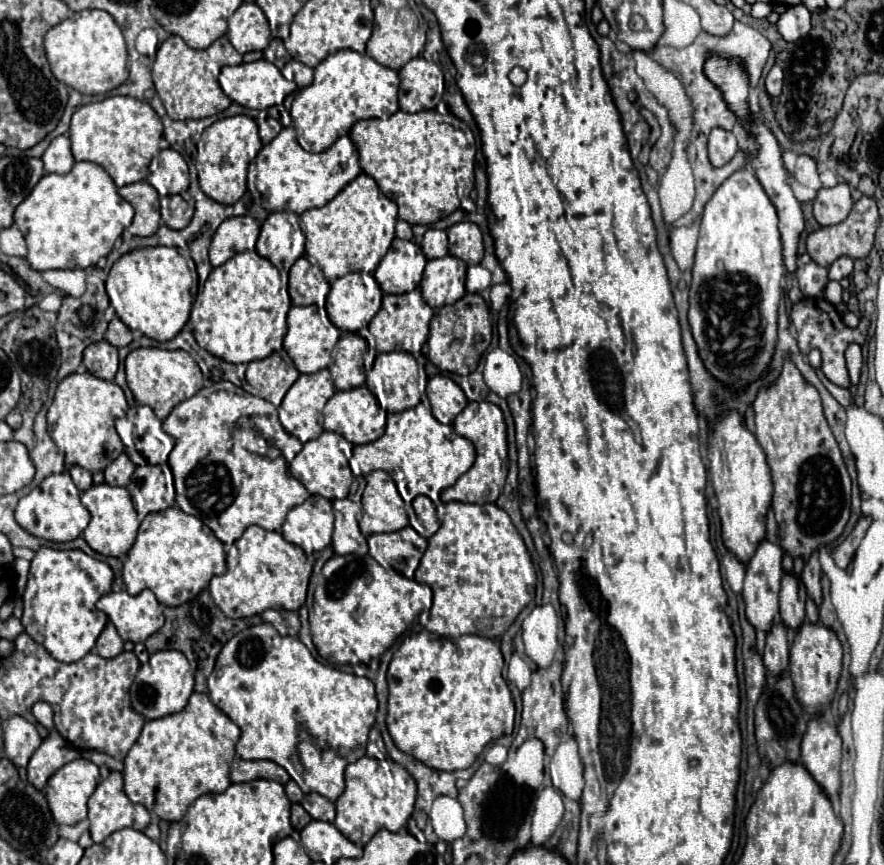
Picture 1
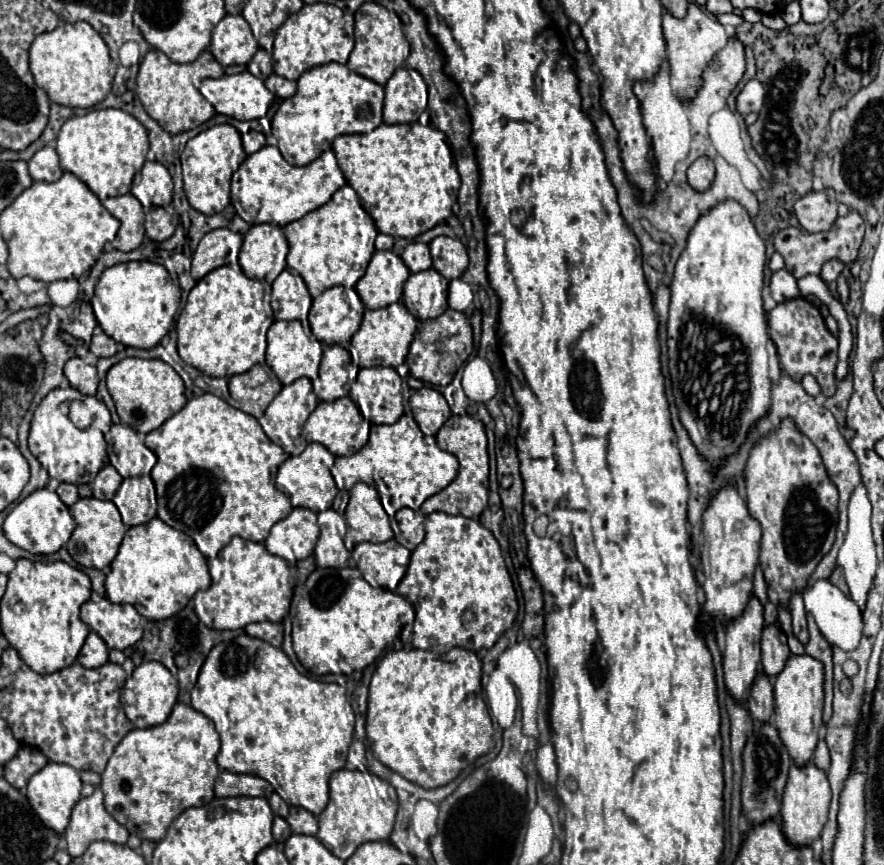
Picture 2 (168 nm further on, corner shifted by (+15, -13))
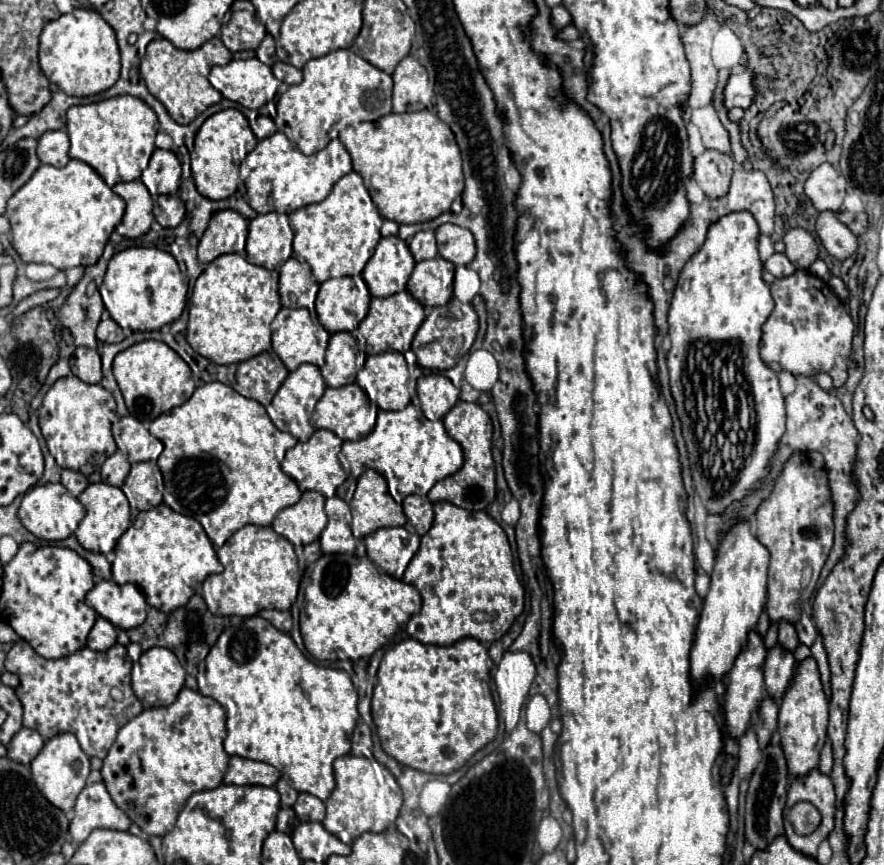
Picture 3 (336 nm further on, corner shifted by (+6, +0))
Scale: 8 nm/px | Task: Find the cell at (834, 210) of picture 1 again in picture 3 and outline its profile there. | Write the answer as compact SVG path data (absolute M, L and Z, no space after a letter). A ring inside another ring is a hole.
M823 163L813 169L805 181L805 195L811 199L817 211L837 211L841 209L845 197L845 185L847 179L831 163Z

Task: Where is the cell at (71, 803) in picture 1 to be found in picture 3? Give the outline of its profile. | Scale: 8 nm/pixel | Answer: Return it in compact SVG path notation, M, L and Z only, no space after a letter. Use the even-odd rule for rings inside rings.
M61 733L45 741L39 755L31 761L31 773L33 773L33 783L37 785L41 795L45 795L45 799L55 807L59 807L61 811L69 811L73 809L77 795L85 787L89 775L89 757L83 753L73 733Z

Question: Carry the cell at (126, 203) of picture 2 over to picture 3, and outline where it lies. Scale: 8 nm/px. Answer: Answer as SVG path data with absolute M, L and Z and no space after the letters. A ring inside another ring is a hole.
M137 179L129 183L117 183L113 191L127 203L125 215L115 231L123 237L139 239L149 231L153 223L153 199L147 187Z

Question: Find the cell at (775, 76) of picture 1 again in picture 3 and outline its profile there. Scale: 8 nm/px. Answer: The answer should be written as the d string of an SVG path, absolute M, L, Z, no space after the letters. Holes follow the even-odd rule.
M745 71L741 75L731 75L723 89L723 105L727 109L733 109L733 107L747 109L753 101L753 95L755 95L753 73Z

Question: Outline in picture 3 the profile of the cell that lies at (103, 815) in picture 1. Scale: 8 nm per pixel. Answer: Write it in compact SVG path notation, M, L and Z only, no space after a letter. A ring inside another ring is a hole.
M87 785L75 803L75 817L69 825L69 833L75 845L81 845L93 829L119 829L127 831L131 825L129 817L113 803L105 785Z

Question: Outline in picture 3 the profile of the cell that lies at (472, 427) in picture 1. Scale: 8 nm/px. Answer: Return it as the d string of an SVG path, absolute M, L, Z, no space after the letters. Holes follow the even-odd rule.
M459 401L443 417L443 423L445 423L447 433L461 445L465 463L455 475L445 477L439 483L435 483L433 489L429 491L429 499L433 503L437 503L437 501L453 503L465 511L485 511L489 507L489 503L493 503L493 499L495 499L495 465L493 465L493 457L491 457L491 431L493 431L491 419L477 403Z

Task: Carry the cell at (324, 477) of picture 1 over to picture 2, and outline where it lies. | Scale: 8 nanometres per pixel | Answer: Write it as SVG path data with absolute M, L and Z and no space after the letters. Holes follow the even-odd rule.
M308 444L300 456L288 456L288 460L280 466L276 474L276 488L290 498L292 506L302 506L312 512L328 510L334 496L338 494L336 482L330 474L334 458L336 456L332 456L332 452L328 452L322 444Z

